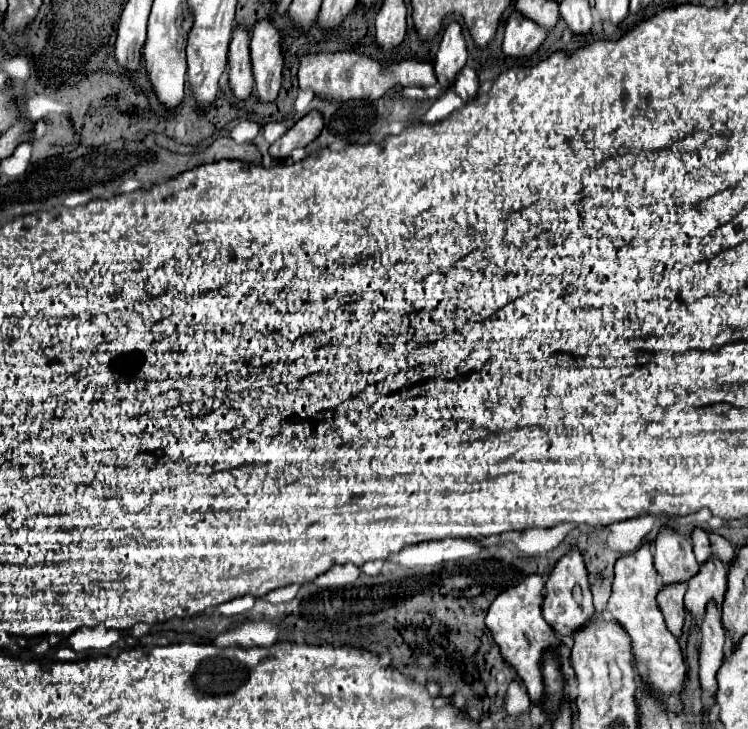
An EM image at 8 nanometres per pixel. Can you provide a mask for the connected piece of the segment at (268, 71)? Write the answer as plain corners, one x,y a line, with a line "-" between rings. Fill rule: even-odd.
267,20
257,22
251,30
251,62
259,100
275,102
281,88
283,54
279,46
279,32

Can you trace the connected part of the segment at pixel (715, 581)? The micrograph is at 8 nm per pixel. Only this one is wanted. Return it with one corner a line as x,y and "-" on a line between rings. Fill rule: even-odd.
709,558
709,562
703,562
699,572
687,584
689,588
685,594
685,608
691,612
693,622
697,622
709,600
715,600
717,604
723,602
727,588
727,566
717,562
717,558

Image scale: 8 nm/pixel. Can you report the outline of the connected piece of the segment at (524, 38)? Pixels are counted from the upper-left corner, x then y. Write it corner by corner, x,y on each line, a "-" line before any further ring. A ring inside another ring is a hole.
513,14
505,24
503,52
511,58
531,56
539,50
545,36
547,32
541,26
537,26
529,18
523,18
521,14

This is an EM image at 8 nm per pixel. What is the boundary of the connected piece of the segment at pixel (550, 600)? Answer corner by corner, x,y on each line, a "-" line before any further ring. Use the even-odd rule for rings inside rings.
571,546
571,550
557,560
553,570
549,572
545,590
547,594
543,598
543,616
551,624
551,628
561,636
573,634
575,630
585,626
589,618
595,614
591,602
591,590
589,590
589,572
585,568
583,554
577,546

